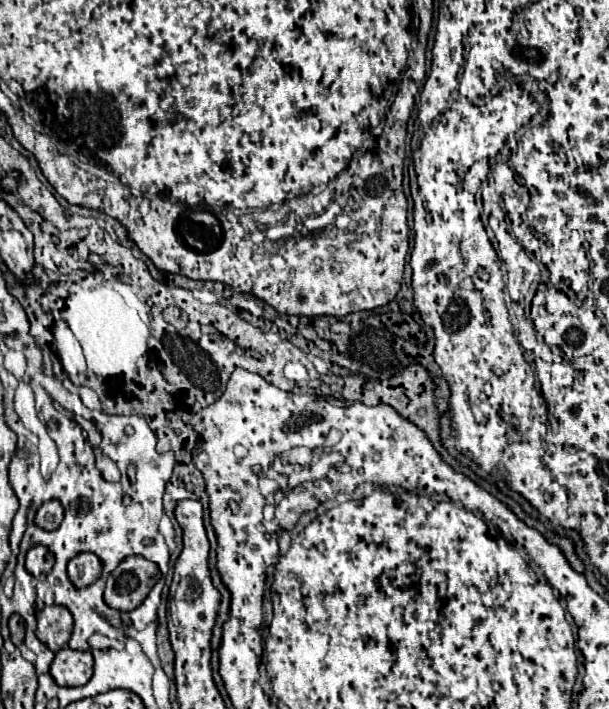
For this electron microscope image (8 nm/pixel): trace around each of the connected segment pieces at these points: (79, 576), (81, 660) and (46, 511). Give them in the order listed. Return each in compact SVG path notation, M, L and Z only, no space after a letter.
M82 552L68 562L68 578L76 588L90 586L92 582L96 582L100 572L102 572L102 564L98 556L92 552Z
M62 648L50 666L50 674L58 686L82 686L92 678L92 654L84 650Z
M58 500L44 502L34 516L34 524L44 530L56 530L62 522L62 504Z

